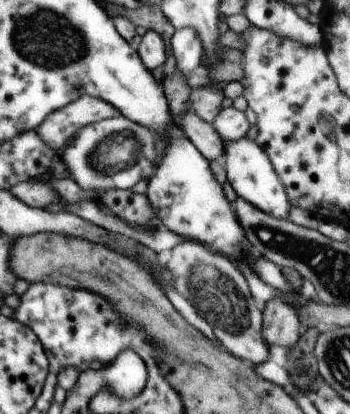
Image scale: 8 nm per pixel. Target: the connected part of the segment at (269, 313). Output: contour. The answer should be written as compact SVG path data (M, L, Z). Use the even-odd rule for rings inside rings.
M273 298L265 305L264 339L269 346L277 345L287 351L297 346L301 332L300 318L281 298Z

